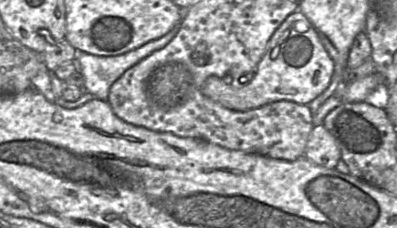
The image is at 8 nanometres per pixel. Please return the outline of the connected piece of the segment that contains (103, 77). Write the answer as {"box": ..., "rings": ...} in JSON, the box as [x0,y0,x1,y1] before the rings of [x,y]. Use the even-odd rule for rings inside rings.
{"box":[51,23,181,109],"rings":[[[181,23],[176,25],[170,32],[165,34],[163,37],[150,41],[142,45],[141,47],[138,47],[122,55],[97,56],[97,55],[88,54],[82,51],[77,51],[75,62],[77,64],[77,70],[81,71],[84,76],[85,92],[81,95],[81,97],[78,100],[74,102],[66,101],[65,99],[62,98],[62,94],[63,94],[63,91],[66,85],[64,81],[61,81],[59,78],[55,76],[54,72],[52,72],[51,73],[51,86],[52,86],[52,91],[54,93],[54,96],[55,96],[54,103],[65,109],[72,109],[72,108],[78,108],[95,98],[100,99],[100,100],[107,100],[112,84],[120,76],[122,76],[123,73],[127,71],[129,68],[138,64],[140,61],[142,61],[143,59],[151,55],[153,52],[160,50],[164,48],[166,45],[168,45],[172,41],[172,39],[177,35],[180,29],[180,25]]]}

